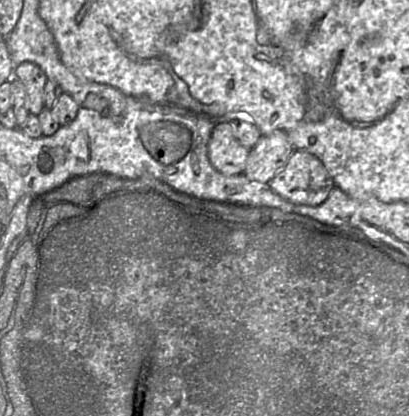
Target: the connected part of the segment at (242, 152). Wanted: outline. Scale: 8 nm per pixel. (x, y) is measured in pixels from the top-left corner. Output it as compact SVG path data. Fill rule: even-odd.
M242 121L216 122L208 144L209 159L213 167L225 176L244 174L250 151L236 138L235 124Z

